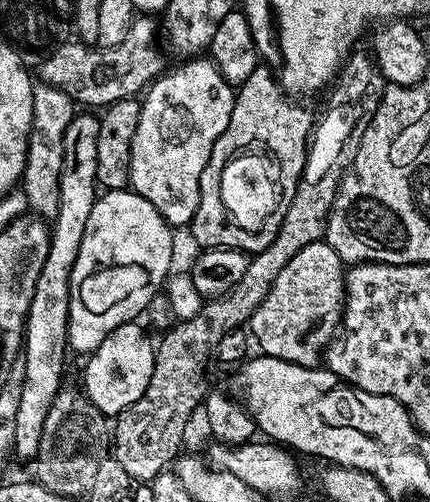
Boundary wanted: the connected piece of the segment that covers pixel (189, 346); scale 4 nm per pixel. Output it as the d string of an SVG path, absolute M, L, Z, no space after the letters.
M367 52L356 53L345 60L340 66L340 72L334 78L334 84L331 86L330 93L333 93L332 106L324 113L324 118L317 120L314 125L314 132L310 137L308 147L308 158L304 164L304 170L300 176L298 187L294 191L294 199L290 199L290 207L284 209L284 218L278 227L278 235L261 253L255 254L249 260L246 267L246 275L234 283L234 287L226 295L213 297L205 300L198 311L198 315L189 321L181 321L173 324L171 328L163 334L164 337L155 346L156 358L154 359L153 375L150 378L150 385L146 387L145 394L142 395L132 406L126 407L120 414L114 417L116 430L112 433L111 456L122 463L122 471L136 483L150 483L159 475L165 472L177 460L181 452L180 444L184 441L184 428L188 425L188 416L192 412L201 408L202 402L210 392L208 386L208 364L213 364L216 348L218 343L227 333L233 333L236 329L241 328L254 315L258 303L266 299L270 287L274 287L274 281L278 275L282 275L282 267L302 251L310 243L321 240L325 236L328 228L328 216L332 210L332 204L336 198L336 193L340 189L340 181L344 178L348 168L352 165L354 155L358 151L358 143L364 134L364 125L344 125L347 121L356 121L367 118L376 109L376 104L380 102L380 96L384 93L386 82L380 74L380 68L376 66L375 60Z

